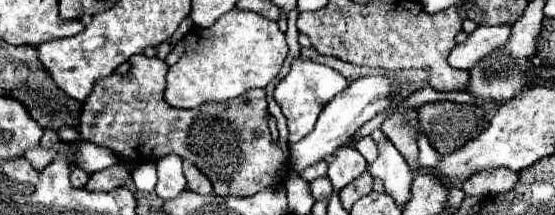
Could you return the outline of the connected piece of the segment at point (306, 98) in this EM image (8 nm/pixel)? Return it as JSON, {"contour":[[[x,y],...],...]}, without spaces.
{"contour":[[[297,58],[291,64],[291,72],[279,82],[279,94],[275,94],[275,102],[281,106],[281,110],[287,118],[289,140],[299,142],[303,136],[307,136],[313,130],[313,126],[321,114],[321,108],[325,108],[325,104],[329,104],[329,100],[333,100],[333,96],[337,96],[337,92],[343,92],[345,86],[347,86],[347,80],[337,70],[333,70],[325,64],[315,64],[311,60]]]}

